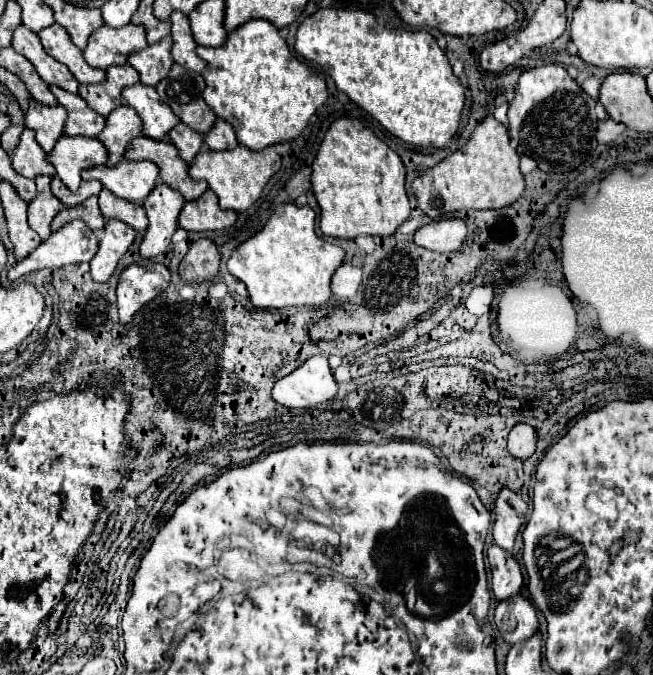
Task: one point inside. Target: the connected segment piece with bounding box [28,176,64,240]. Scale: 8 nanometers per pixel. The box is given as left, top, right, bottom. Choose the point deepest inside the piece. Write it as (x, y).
(41, 212)

